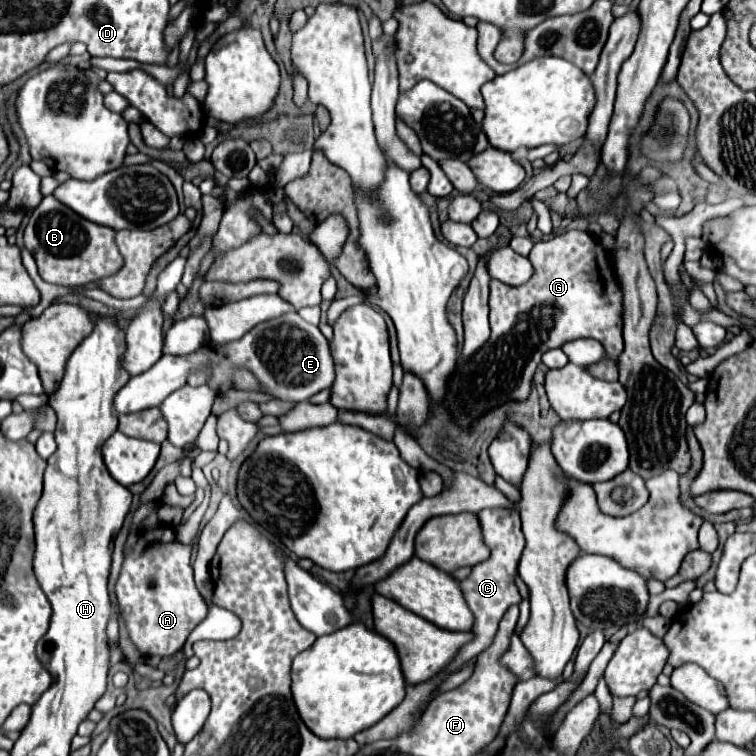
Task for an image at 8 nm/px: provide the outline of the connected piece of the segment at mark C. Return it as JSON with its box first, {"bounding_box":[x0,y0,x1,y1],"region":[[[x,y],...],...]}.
{"bounding_box":[459,509,525,665],"region":[[[483,509],[483,511],[479,511],[479,513],[477,513],[477,517],[479,517],[479,521],[481,521],[481,529],[483,529],[485,541],[487,541],[487,545],[489,545],[489,549],[491,549],[491,557],[489,557],[487,561],[483,561],[483,563],[475,565],[475,567],[473,567],[473,571],[471,571],[471,575],[459,583],[459,585],[463,587],[463,595],[467,597],[467,605],[471,605],[471,611],[475,613],[475,629],[473,629],[473,633],[475,633],[475,641],[471,641],[471,645],[467,645],[467,649],[463,649],[463,661],[459,661],[459,665],[461,665],[461,663],[465,663],[465,661],[469,661],[471,657],[477,657],[479,653],[483,653],[483,651],[485,651],[485,649],[493,643],[493,639],[495,639],[495,633],[497,633],[497,627],[499,627],[499,621],[501,621],[503,613],[507,611],[507,607],[509,607],[509,605],[517,605],[517,603],[521,601],[521,595],[519,595],[519,591],[517,591],[517,587],[515,587],[517,563],[519,563],[519,557],[521,557],[521,551],[523,551],[523,545],[525,545],[525,539],[523,539],[523,533],[521,533],[521,523],[519,523],[519,511],[517,511],[517,509]]]}

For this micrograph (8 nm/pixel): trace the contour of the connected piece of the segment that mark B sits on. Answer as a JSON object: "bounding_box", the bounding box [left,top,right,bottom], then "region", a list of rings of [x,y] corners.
{"bounding_box":[25,195,123,287],"region":[[[53,195],[43,197],[39,207],[29,213],[29,221],[25,227],[25,247],[33,253],[39,275],[47,283],[77,287],[97,281],[99,277],[107,277],[107,273],[115,273],[119,265],[123,265],[123,257],[115,245],[115,231],[111,227],[103,227],[91,223],[77,215],[73,209],[57,201]]]}

